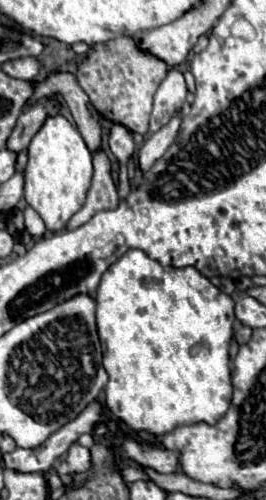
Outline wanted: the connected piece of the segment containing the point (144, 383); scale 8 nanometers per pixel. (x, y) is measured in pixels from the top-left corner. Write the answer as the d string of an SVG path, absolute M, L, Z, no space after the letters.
M127 250L103 274L99 288L95 292L95 302L97 302L97 332L99 332L103 354L102 364L109 374L109 382L105 386L105 402L107 402L107 408L111 410L113 416L123 420L133 430L147 430L155 436L163 436L163 434L167 434L183 424L195 424L195 422L215 424L227 412L227 408L231 404L231 392L233 392L231 368L229 368L229 342L233 336L233 320L235 320L233 306L235 306L235 302L231 296L221 292L217 286L213 286L203 274L199 274L191 266L187 266L187 268L163 268L157 260L149 258L143 250Z

